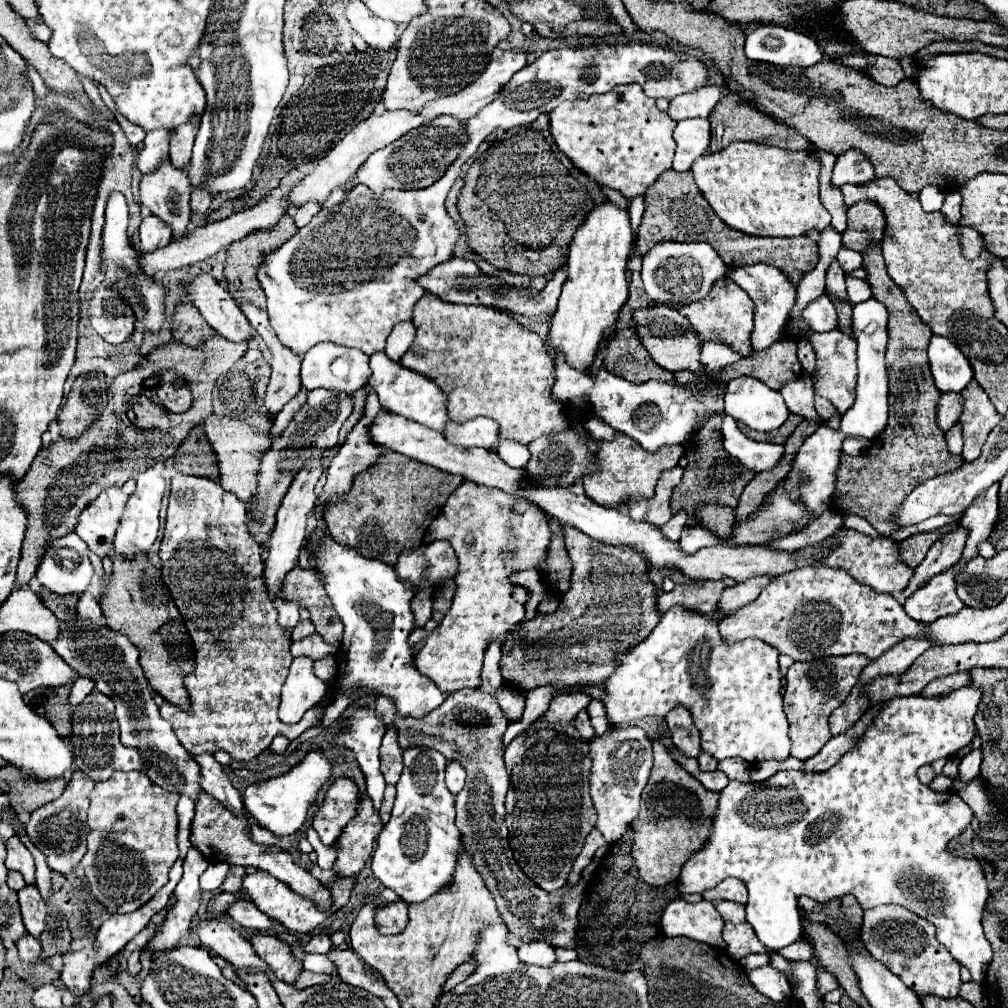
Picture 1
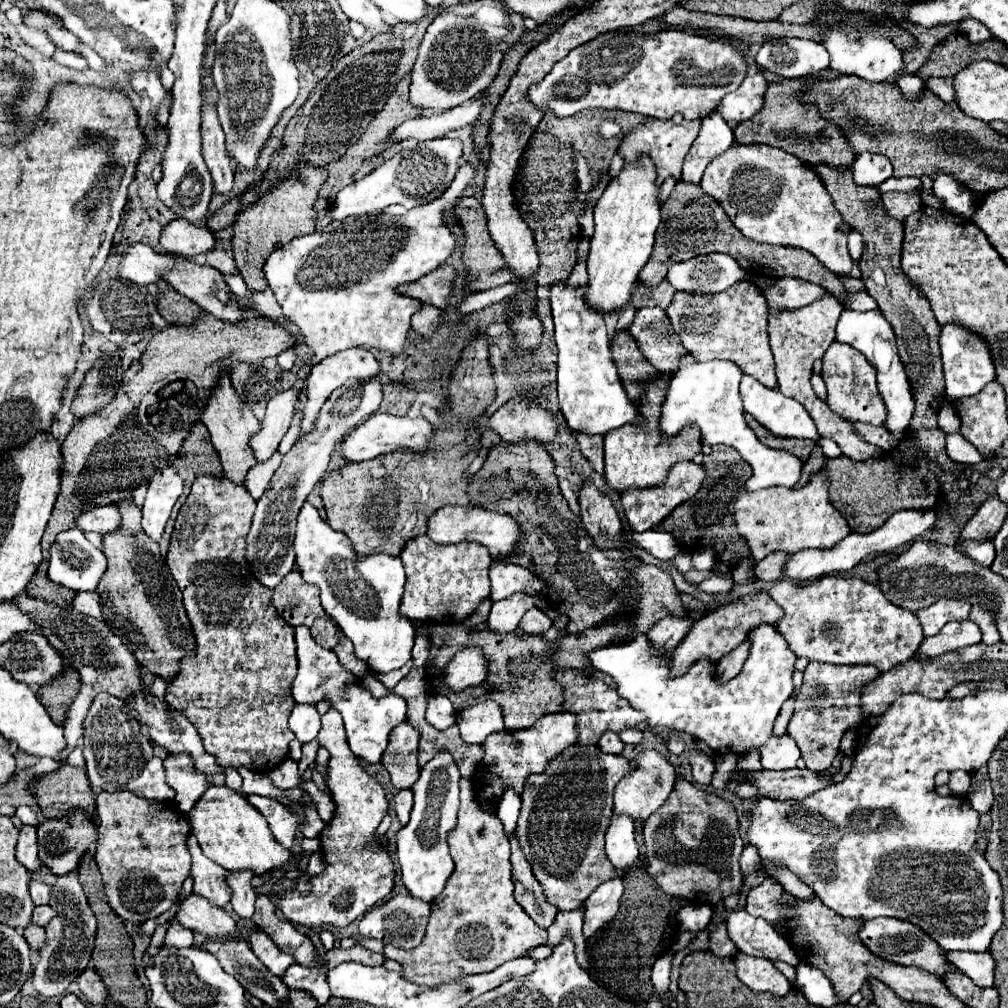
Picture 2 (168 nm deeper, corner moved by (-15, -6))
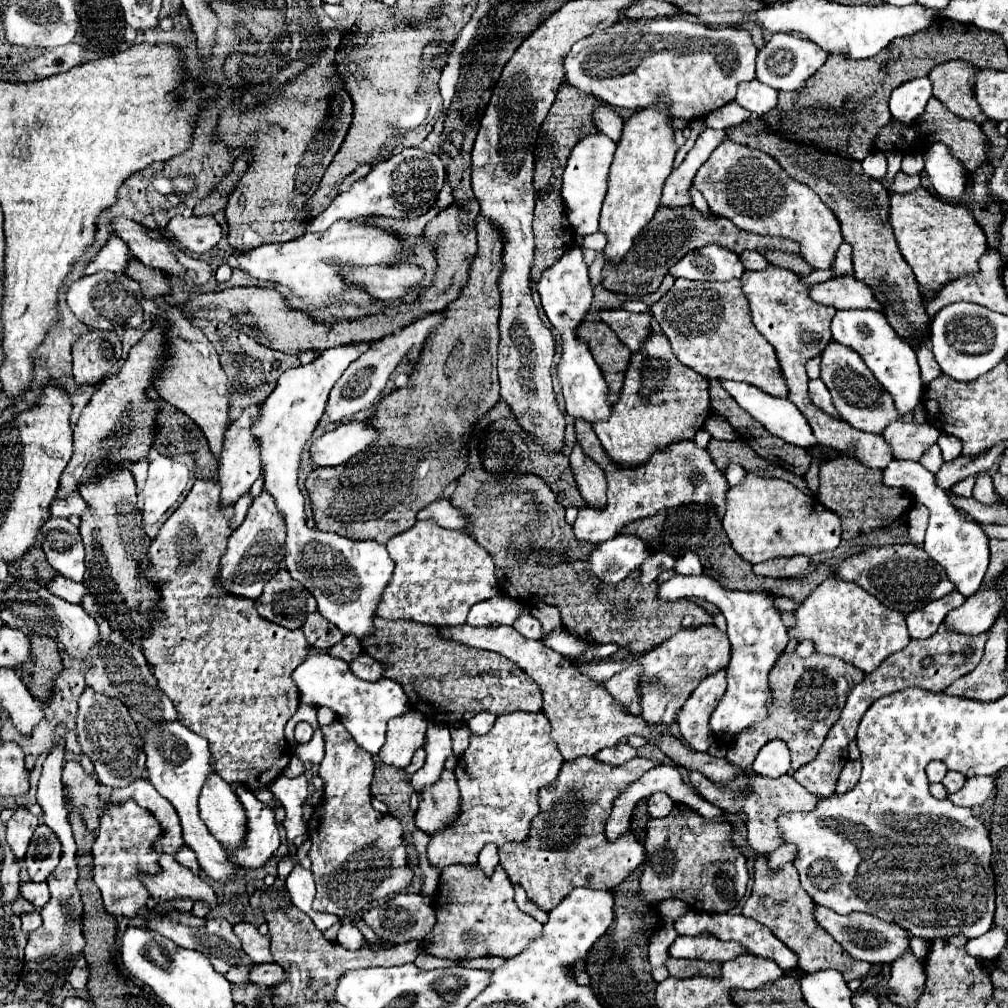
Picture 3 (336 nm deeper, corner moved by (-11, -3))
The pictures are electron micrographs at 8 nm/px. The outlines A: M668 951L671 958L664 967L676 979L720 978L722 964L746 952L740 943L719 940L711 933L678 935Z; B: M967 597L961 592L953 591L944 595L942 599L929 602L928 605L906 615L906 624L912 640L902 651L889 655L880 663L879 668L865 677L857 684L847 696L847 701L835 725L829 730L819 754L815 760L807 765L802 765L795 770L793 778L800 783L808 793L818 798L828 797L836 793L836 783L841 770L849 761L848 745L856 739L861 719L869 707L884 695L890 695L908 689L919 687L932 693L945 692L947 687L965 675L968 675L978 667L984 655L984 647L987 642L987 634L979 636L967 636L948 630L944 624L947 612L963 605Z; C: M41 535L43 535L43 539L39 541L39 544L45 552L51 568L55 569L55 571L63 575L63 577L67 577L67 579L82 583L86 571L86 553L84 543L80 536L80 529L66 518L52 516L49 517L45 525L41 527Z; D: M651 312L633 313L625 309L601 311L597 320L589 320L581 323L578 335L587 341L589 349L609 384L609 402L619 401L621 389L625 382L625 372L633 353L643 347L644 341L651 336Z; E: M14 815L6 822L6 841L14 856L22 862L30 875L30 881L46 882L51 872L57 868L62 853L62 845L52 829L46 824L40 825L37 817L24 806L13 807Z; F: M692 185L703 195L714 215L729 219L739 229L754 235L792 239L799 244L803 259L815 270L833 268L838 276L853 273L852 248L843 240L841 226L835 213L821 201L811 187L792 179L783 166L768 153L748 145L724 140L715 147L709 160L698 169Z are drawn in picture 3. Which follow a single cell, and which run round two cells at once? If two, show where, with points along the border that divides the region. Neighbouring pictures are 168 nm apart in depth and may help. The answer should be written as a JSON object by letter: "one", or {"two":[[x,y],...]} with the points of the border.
{"A":{"two":[[671,958],[700,958],[704,960],[718,960],[722,963]]},"B":{"two":[[943,624],[926,638],[912,640]]},"C":"one","D":{"two":[[598,319],[601,319],[633,352]]},"E":{"two":[[39,824],[34,829],[22,861]]},"F":{"two":[[844,242],[836,249],[832,260],[832,267]]}}

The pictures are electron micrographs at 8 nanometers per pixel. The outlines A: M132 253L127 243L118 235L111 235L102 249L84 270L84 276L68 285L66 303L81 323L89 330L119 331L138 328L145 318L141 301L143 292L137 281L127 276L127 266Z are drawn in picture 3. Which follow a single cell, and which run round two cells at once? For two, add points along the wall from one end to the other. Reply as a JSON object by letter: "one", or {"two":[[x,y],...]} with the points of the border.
{"A":{"two":[[125,273],[100,270],[84,276]]}}

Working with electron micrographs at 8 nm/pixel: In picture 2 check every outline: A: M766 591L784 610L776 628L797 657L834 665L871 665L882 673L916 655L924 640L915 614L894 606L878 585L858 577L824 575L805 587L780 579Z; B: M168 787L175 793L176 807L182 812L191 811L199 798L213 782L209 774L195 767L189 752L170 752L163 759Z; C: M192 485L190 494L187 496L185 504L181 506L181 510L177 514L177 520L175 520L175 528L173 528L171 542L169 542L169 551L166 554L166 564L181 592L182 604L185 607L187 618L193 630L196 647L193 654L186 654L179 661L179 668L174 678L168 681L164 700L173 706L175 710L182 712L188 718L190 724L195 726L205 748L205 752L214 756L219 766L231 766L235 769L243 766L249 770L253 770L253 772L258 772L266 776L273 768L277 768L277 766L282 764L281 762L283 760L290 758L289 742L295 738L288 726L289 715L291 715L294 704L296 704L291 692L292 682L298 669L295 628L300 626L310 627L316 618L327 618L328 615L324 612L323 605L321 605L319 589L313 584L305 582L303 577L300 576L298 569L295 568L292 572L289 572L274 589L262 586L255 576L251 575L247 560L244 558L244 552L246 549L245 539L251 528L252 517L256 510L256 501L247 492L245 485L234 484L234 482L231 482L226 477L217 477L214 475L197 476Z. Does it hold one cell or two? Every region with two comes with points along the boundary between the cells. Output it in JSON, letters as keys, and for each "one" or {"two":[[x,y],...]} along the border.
{"A":"one","B":"one","C":{"two":[[273,589],[270,595],[270,604],[276,613],[294,629]]}}

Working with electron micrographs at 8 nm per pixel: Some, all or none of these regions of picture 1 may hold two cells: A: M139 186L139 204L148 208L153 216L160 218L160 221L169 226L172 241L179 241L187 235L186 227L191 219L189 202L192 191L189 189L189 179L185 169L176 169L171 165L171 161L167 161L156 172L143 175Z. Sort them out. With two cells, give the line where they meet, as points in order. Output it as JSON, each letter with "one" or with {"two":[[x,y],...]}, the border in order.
{"A":"one"}

